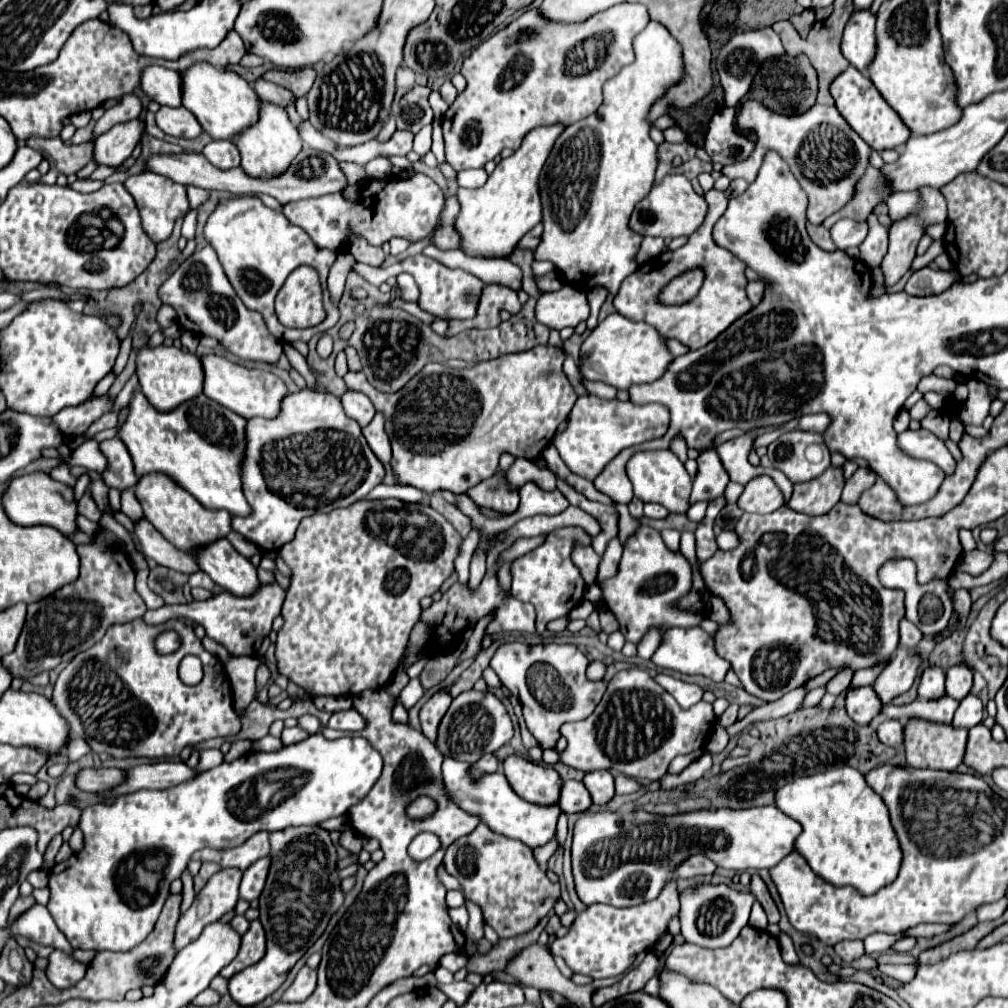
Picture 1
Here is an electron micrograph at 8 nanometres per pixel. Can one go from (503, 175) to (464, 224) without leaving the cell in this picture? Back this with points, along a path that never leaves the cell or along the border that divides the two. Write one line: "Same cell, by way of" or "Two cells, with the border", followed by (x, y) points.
Same cell, by way of (505, 188), (475, 221)

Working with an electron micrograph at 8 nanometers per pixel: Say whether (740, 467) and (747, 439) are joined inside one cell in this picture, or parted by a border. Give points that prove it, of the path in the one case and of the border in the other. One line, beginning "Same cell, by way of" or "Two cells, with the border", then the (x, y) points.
Same cell, by way of (740, 453)

